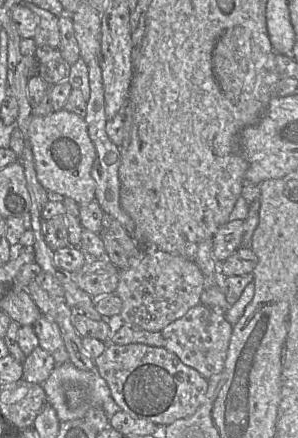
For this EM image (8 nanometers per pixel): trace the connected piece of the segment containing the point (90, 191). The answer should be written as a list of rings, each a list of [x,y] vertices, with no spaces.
[[[64,109],[45,116],[32,116],[28,135],[37,179],[50,194],[69,197],[77,204],[87,204],[95,199],[96,182],[91,169],[96,149],[84,118]]]

